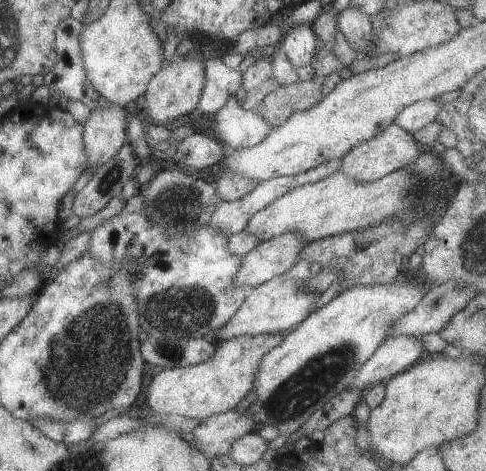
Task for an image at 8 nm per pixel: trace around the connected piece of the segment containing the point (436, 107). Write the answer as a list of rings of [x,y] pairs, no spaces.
[[[437,99],[415,102],[401,110],[394,123],[405,132],[413,133],[436,121],[441,108],[443,105]]]

